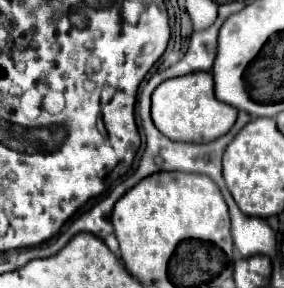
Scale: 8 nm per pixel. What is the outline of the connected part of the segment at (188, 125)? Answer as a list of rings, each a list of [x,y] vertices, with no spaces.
[[[193,72],[187,76],[177,76],[161,82],[151,96],[151,116],[155,126],[167,138],[181,142],[209,142],[223,136],[237,120],[237,110],[215,98],[211,72]]]

